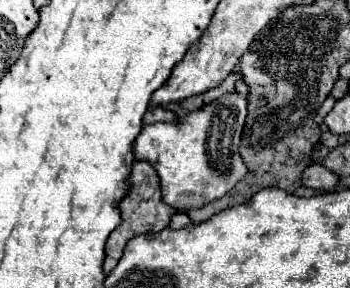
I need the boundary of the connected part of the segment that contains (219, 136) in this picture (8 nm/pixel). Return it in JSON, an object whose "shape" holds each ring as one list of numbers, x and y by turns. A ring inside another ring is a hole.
{"shape":[[234,91,234,95,224,95,222,99,188,113,178,123,152,123,142,127,134,143,134,155,136,159,148,161,158,171,162,197,168,205,176,209,202,207,226,195,246,175,248,169,238,153,246,103,248,101],[222,141,224,153,220,153]]}

